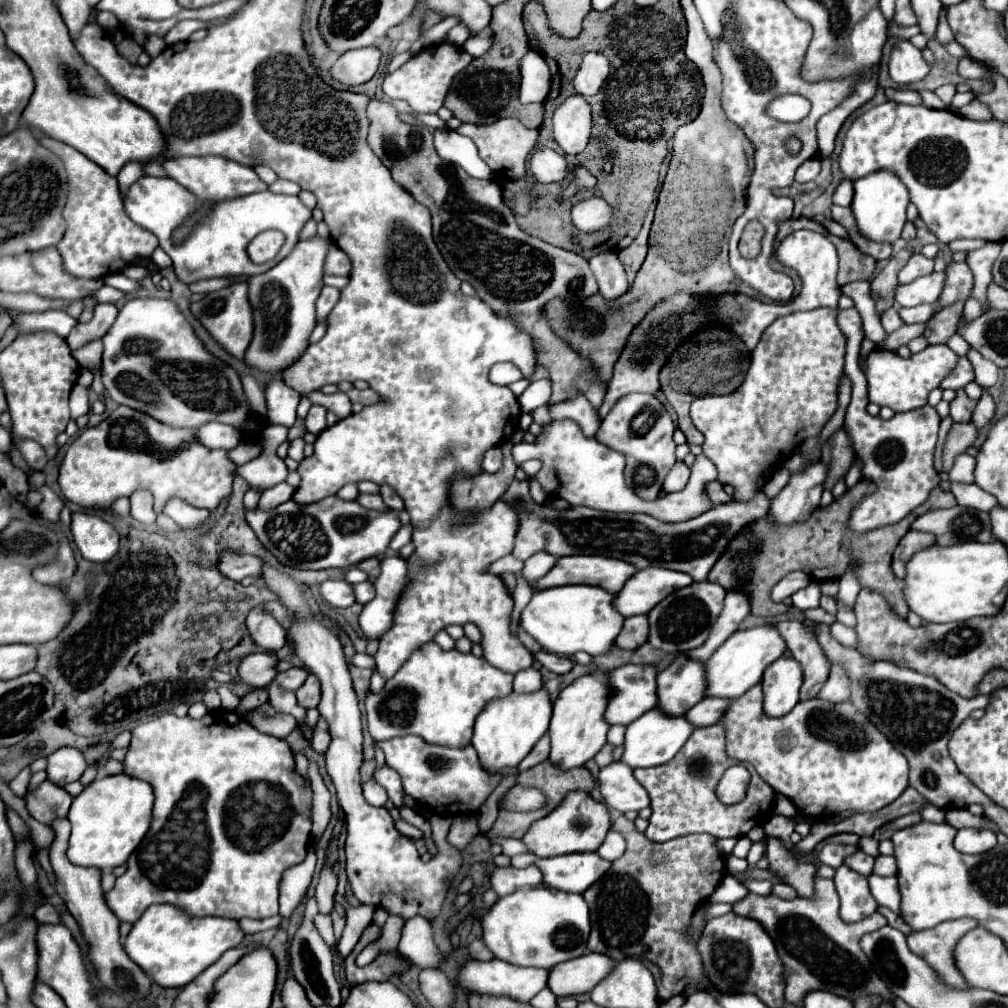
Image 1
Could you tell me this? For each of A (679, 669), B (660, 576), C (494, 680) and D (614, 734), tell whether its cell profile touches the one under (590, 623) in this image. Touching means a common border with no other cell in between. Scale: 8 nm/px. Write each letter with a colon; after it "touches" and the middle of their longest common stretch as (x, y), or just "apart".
A: apart
B: touches (616, 608)
C: apart
D: apart

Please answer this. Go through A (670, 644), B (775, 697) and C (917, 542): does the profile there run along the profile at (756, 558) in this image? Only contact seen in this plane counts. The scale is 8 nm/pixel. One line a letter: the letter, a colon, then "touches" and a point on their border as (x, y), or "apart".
A: touches (717, 583)
B: apart
C: touches (892, 557)

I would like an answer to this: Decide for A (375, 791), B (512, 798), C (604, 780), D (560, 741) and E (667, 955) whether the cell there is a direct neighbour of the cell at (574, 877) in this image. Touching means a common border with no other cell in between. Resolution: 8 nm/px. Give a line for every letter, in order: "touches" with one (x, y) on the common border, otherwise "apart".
A: apart
B: apart
C: apart
D: apart
E: touches (598, 880)

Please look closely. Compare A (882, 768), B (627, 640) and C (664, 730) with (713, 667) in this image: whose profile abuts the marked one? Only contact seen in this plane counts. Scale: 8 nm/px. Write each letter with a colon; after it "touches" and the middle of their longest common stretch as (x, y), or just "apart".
A: touches (746, 691)
B: apart
C: apart

